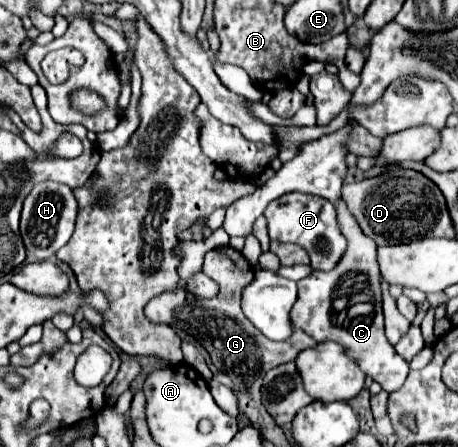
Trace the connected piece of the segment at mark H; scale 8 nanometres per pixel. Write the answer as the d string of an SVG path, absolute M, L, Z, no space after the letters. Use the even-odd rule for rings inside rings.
M57 181L37 183L33 191L27 195L21 211L21 237L27 251L35 255L39 261L53 257L71 239L75 217L77 217L77 199L67 185Z

